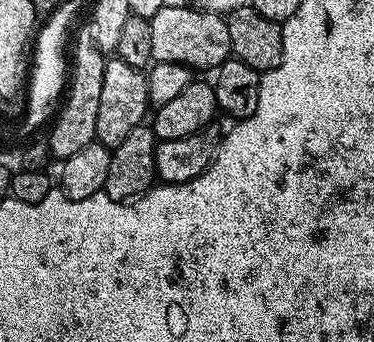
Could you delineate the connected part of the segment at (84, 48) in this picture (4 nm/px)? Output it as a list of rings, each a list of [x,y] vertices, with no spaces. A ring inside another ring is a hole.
[[[84,30],[76,40],[76,53],[73,51],[70,56],[70,79],[67,81],[62,107],[54,120],[56,125],[53,126],[48,140],[46,139],[46,147],[55,159],[57,156],[57,161],[69,160],[74,154],[78,154],[78,150],[90,146],[96,140],[96,123],[99,103],[102,102],[102,76],[105,63],[105,53],[100,51],[92,38],[91,31]]]

